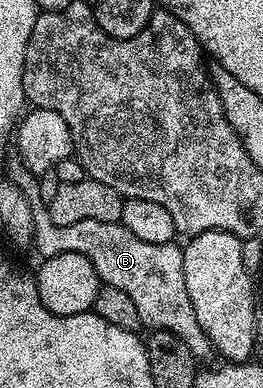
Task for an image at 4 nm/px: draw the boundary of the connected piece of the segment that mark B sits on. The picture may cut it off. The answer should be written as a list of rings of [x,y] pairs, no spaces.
[[[93,218],[85,219],[85,233],[57,233],[55,223],[48,219],[38,220],[33,230],[33,245],[41,252],[42,258],[54,257],[60,253],[83,255],[93,264],[104,284],[119,287],[119,291],[127,291],[127,295],[131,295],[131,300],[139,310],[141,324],[146,330],[166,329],[179,335],[179,339],[183,339],[183,343],[187,343],[187,347],[191,347],[194,357],[198,359],[214,356],[213,344],[210,343],[209,336],[205,334],[203,327],[199,327],[199,319],[195,319],[195,309],[191,307],[191,299],[187,295],[187,283],[183,279],[183,255],[180,244],[143,243],[143,239],[135,239],[135,235],[131,235],[131,231],[127,231],[122,224],[103,222]]]

